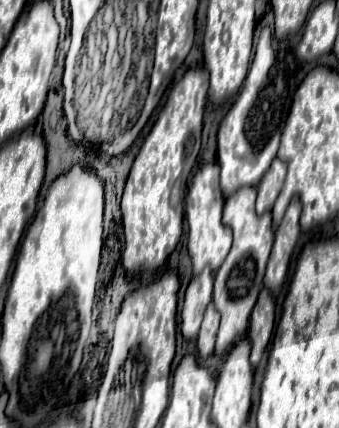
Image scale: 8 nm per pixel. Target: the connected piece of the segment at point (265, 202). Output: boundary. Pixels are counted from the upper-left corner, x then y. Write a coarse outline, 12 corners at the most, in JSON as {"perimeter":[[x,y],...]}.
{"perimeter":[[275,158],[257,186],[257,214],[273,208],[287,176]]}

